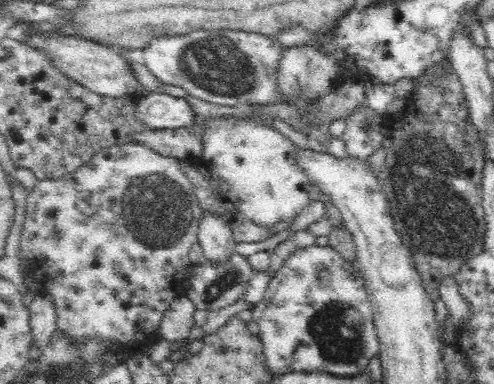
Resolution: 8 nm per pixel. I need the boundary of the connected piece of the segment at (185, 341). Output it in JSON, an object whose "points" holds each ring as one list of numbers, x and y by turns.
{"points":[[186,297,176,298,166,310,161,320,160,338,165,338,168,342,176,344,176,354,180,356,180,361,188,360,190,355,190,331,195,325,194,312,196,306,192,300]]}

